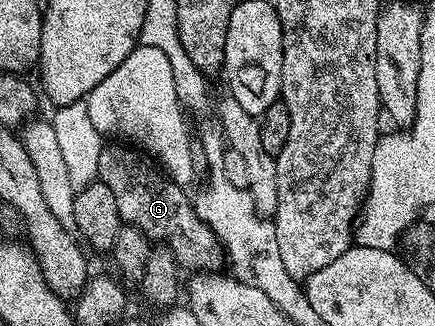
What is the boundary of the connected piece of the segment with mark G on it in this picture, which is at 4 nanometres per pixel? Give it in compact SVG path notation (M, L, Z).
M109 144L104 147L99 156L98 179L107 188L111 188L115 196L115 208L119 212L122 223L141 230L150 240L163 240L164 245L169 246L177 265L182 271L187 272L217 272L222 269L223 245L217 238L216 232L201 218L200 213L189 203L186 191L168 177L162 176L156 169L148 166L148 161L140 162L137 159L138 151L125 144Z

